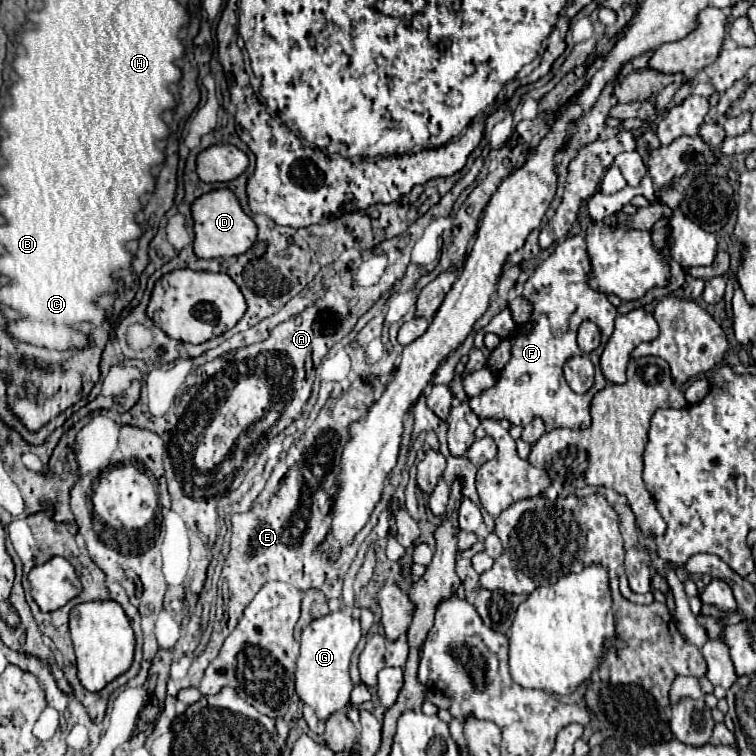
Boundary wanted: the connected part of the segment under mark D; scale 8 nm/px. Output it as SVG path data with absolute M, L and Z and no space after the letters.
M217 189L193 203L193 229L195 229L195 255L201 259L215 257L237 257L257 241L257 225L245 215L235 193L229 189Z

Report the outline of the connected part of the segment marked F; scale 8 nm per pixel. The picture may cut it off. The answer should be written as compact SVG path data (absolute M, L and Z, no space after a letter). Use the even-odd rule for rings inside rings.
M581 235L569 237L563 243L559 243L555 247L555 251L535 269L533 275L529 275L529 279L523 285L523 293L521 297L525 301L531 303L533 311L531 311L531 331L523 331L521 325L509 335L509 343L511 343L511 359L509 363L503 367L503 371L499 371L497 375L497 383L491 389L485 389L481 395L471 397L469 405L473 409L473 413L479 419L509 419L513 425L527 425L533 417L541 417L543 423L547 425L547 429L555 429L555 427L569 427L569 429L587 429L591 425L591 401L593 395L601 389L607 387L607 379L601 371L599 365L599 357L601 351L605 349L605 343L609 341L609 335L613 333L613 323L617 319L617 309L607 301L607 295L589 289L589 285L585 283L585 275L589 273L589 257L585 251L585 239ZM593 313L607 313L607 329L601 329L601 347L597 347L593 353L589 353L587 357L593 361L595 365L595 385L591 391L587 391L585 395L577 395L571 391L571 387L567 385L565 377L563 377L563 365L567 363L567 359L571 359L573 355L585 355L581 353L579 345L577 345L577 329L583 321L591 319Z

